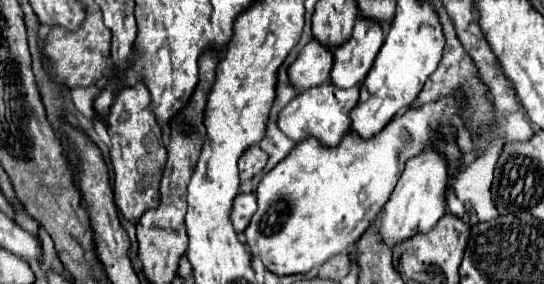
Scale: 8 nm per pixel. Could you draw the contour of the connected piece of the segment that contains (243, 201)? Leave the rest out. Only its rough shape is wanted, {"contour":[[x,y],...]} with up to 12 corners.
{"contour":[[255,194],[235,198],[231,220],[237,234],[257,210]]}

